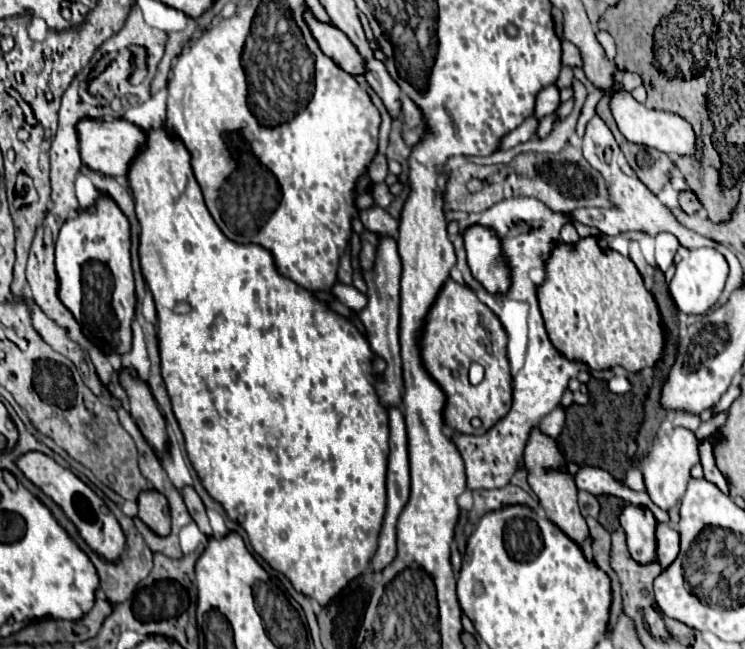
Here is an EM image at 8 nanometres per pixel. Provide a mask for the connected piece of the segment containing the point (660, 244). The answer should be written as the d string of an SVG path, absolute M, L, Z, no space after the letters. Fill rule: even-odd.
M658 233L654 237L654 245L656 245L656 265L666 271L676 255L676 249L680 247L678 239L672 235L672 233Z

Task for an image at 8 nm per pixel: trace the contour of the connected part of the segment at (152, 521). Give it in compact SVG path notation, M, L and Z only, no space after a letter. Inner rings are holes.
M148 489L138 497L138 517L158 535L170 533L168 501L156 489Z

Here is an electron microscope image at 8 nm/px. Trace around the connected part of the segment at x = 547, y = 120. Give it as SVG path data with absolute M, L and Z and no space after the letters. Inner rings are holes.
M552 113L552 115L542 117L542 119L540 119L540 123L538 123L538 135L540 135L540 137L546 137L546 135L552 131L552 127L554 127L556 119L558 119L558 113Z

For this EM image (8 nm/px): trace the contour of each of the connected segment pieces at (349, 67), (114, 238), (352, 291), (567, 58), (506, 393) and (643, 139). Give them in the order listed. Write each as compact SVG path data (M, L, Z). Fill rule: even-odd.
M312 11L304 13L304 21L310 27L310 31L312 31L314 39L318 41L324 55L328 55L332 61L336 61L350 75L364 73L364 61L362 61L360 53L356 53L356 47L348 41L348 37L344 37L344 33L340 33L340 29L336 29L330 23L322 23Z
M102 195L96 203L96 213L82 211L76 219L68 219L56 239L56 275L58 275L58 297L64 307L80 323L82 333L102 351L114 351L126 355L132 349L132 321L136 307L134 277L130 267L130 223L120 211L120 207L108 197Z
M338 283L338 285L334 285L332 293L336 295L338 301L342 301L346 307L350 307L350 309L354 309L354 311L362 311L364 305L368 305L366 295L362 295L362 293L360 293L356 287L352 287L352 285L348 287L348 285Z
M562 41L562 63L568 67L582 67L580 49L570 41Z
M448 279L448 281L446 281L446 285L444 285L444 289L438 293L438 297L436 297L436 301L434 301L434 305L432 305L432 309L430 309L430 315L428 315L428 321L426 321L426 327L424 327L424 335L422 335L420 347L422 347L422 361L424 361L424 367L426 367L426 369L428 369L428 373L430 373L430 375L432 375L432 377L438 381L438 385L444 389L444 393L446 393L446 397L448 397L448 401L446 401L446 409L444 409L444 419L446 419L446 425L448 425L450 429L454 429L454 431L458 431L458 433L474 433L474 435L476 435L478 431L488 431L488 429L492 429L492 427L494 427L494 425L496 425L496 423L498 423L498 421L500 421L500 419L502 419L502 417L508 413L508 409L510 409L510 405L512 405L512 377L510 377L510 363L508 363L508 351L506 351L506 345L508 345L508 335L506 335L506 331L504 331L504 327L502 327L500 319L498 319L498 317L492 313L492 309L488 309L488 307L486 307L486 305L484 305L484 303L478 299L478 297L476 297L476 293L472 293L472 291L470 291L466 285L460 285L460 283L452 281L452 279ZM472 361L476 361L476 363L480 363L480 365L484 365L484 369L486 369L486 375L484 375L482 383L478 383L478 385L472 385L472 383L468 381L468 367L470 367L470 363L472 363ZM472 419L480 419L480 421L482 421L482 429L478 429L478 431L476 431L476 429L472 427Z
M610 93L612 97L612 103L610 103L610 109L612 109L612 115L618 123L618 129L620 133L632 141L632 143L640 143L640 145L648 145L648 147L654 147L662 153L668 153L672 157L678 157L678 155L688 155L692 159L696 159L696 151L698 151L698 145L696 145L696 133L692 129L692 125L676 115L676 113L668 113L668 111L656 111L656 109L648 109L646 105L638 103L630 93Z

